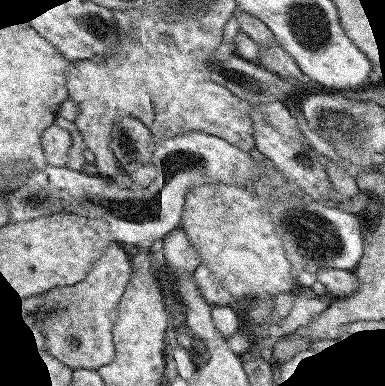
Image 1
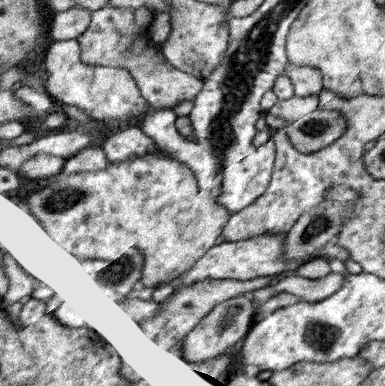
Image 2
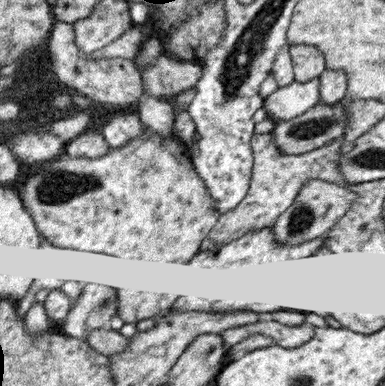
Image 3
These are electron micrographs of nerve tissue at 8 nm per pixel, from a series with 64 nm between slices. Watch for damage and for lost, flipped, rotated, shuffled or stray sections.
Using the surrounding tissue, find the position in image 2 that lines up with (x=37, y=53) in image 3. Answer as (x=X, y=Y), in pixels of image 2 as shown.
(x=38, y=72)

